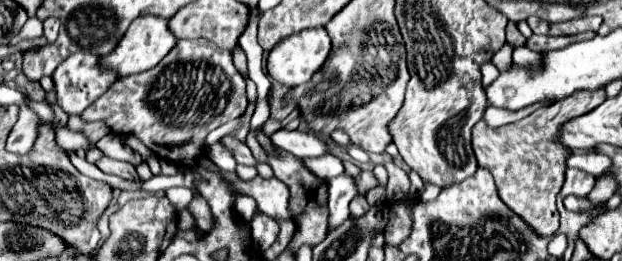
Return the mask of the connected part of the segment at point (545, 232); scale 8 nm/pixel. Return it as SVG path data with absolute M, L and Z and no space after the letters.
M604 89L578 91L564 101L536 109L532 115L516 123L492 129L484 121L478 121L472 129L472 149L476 153L478 165L490 169L500 199L542 237L554 235L560 225L556 195L564 185L566 161L570 157L570 147L558 141L560 129L566 121L596 109L602 101L606 101Z

